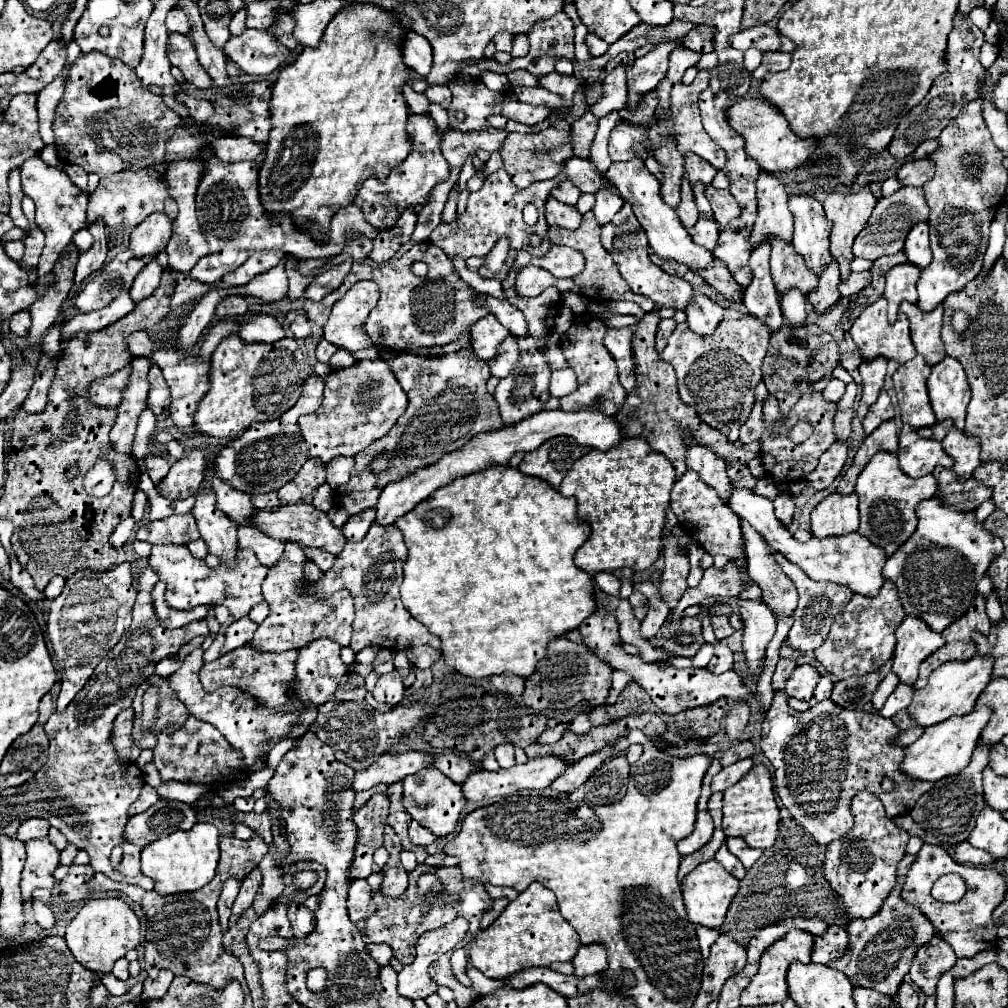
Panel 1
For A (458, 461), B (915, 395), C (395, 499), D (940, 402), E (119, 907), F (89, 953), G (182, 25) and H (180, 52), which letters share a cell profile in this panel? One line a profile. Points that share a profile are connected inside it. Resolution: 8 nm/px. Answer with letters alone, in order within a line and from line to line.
A C
B
D
E F
G
H

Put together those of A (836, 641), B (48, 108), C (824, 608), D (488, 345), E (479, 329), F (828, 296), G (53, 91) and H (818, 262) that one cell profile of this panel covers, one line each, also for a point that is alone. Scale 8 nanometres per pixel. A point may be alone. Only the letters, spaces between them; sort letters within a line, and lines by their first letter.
A
B G
C
D E
F
H

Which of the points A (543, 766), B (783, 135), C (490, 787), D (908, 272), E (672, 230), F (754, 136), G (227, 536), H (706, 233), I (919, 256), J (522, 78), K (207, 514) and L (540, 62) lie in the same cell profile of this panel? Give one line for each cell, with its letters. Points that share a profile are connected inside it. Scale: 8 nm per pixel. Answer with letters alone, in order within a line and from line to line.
A C
B F
D
E
G K
H
I
J
L

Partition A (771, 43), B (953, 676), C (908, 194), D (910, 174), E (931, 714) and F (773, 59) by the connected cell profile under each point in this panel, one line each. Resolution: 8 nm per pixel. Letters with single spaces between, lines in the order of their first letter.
A
B E
C
D
F

